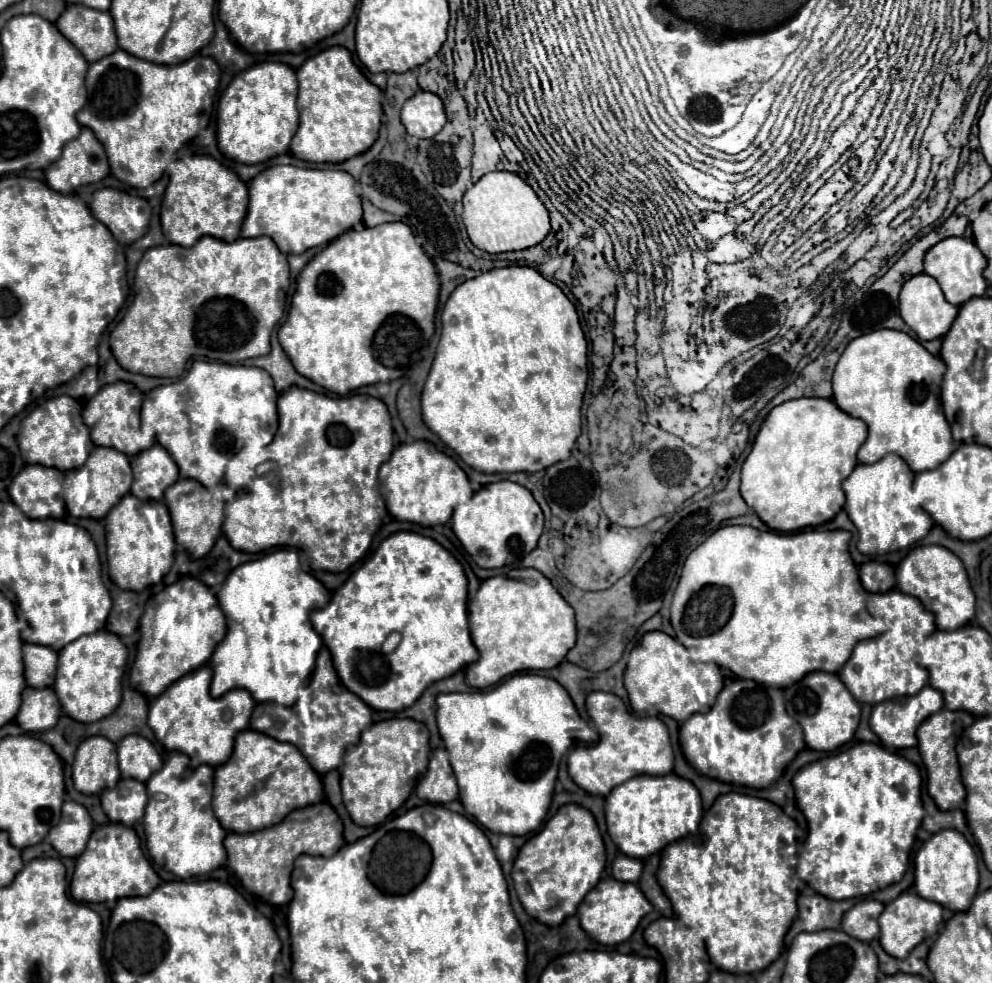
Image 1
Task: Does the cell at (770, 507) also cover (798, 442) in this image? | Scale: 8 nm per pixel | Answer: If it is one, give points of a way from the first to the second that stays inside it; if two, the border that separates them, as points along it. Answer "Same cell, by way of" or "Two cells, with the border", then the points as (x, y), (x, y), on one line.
Same cell, by way of (793, 477)

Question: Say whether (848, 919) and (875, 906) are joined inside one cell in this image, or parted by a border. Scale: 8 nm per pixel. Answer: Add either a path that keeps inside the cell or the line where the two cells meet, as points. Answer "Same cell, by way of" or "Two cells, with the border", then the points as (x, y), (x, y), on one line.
Same cell, by way of (861, 908)

